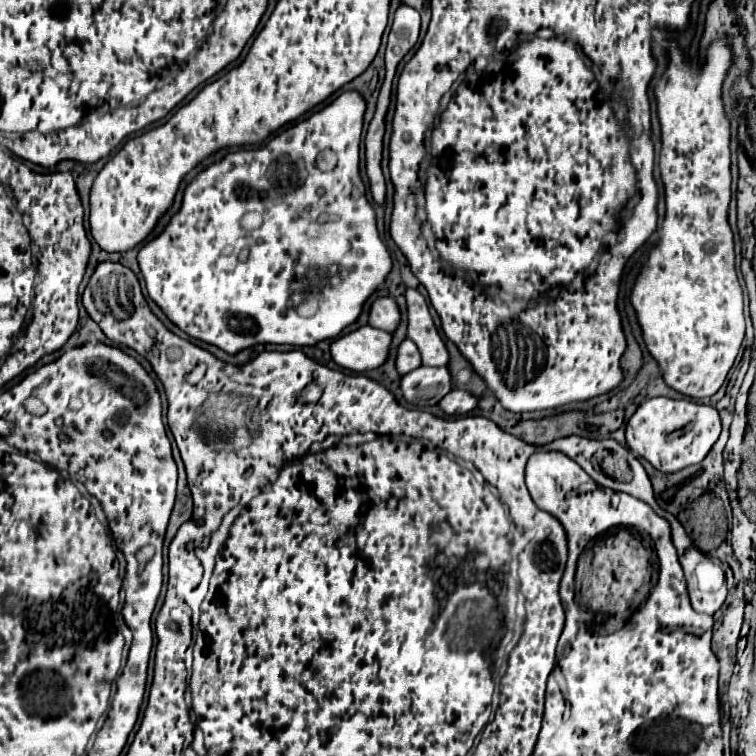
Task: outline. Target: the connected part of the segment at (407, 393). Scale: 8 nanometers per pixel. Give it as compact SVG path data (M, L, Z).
M420 366L400 378L400 390L404 400L416 408L434 406L450 392L450 388L450 372L444 366Z

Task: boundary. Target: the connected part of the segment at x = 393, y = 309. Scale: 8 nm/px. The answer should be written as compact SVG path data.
M380 296L372 302L370 314L368 314L368 324L386 332L394 332L400 322L400 312L390 296Z

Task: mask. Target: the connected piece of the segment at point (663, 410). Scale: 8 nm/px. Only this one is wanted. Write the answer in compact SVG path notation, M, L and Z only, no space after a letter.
M650 398L642 402L626 422L626 444L634 454L646 458L656 470L672 474L700 464L718 440L720 430L720 416L712 406L694 404L690 400Z

